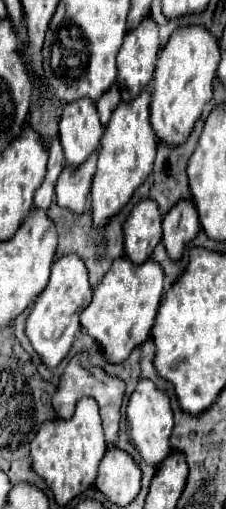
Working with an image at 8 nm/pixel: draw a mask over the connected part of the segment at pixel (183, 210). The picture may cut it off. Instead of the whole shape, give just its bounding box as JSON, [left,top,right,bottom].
[162,201,200,261]

